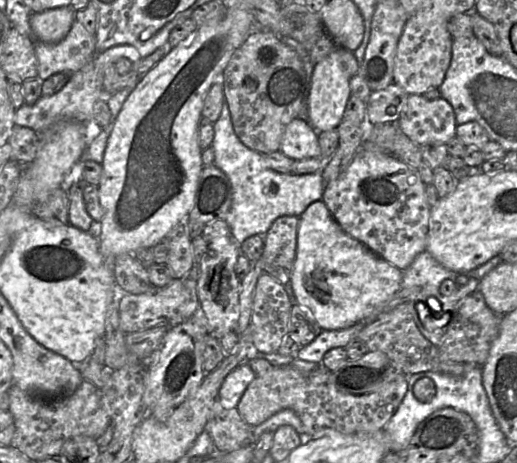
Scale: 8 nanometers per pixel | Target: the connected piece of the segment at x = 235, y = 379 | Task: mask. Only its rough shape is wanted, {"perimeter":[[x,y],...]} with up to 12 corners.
{"perimeter":[[248,363],[233,369],[219,388],[224,408],[237,408],[256,377]]}

